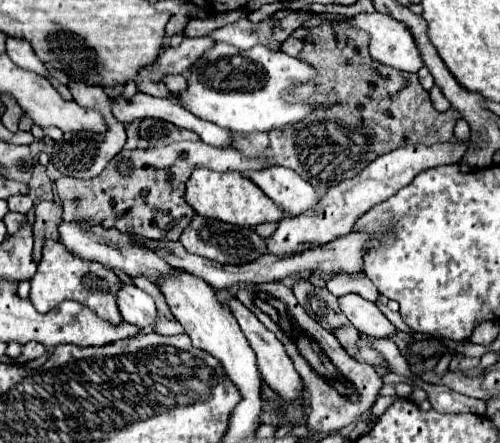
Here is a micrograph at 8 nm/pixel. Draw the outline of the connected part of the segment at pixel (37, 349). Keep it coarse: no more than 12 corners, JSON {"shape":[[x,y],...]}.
{"shape":[[27,342],[17,362],[39,358],[47,348],[39,342]]}

